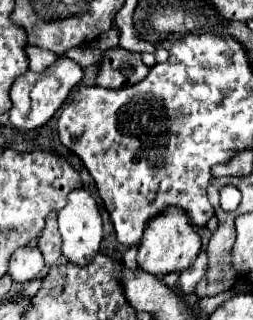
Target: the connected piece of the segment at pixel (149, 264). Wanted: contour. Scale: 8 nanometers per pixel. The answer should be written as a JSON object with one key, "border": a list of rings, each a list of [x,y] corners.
{"border":[[[169,206],[167,210],[163,210],[163,214],[155,216],[147,224],[147,230],[139,244],[137,262],[145,272],[163,276],[169,272],[181,272],[189,268],[195,256],[199,254],[199,250],[201,250],[201,236],[195,232],[195,226],[187,222],[187,214],[183,214],[183,210],[179,210],[177,206]]]}

